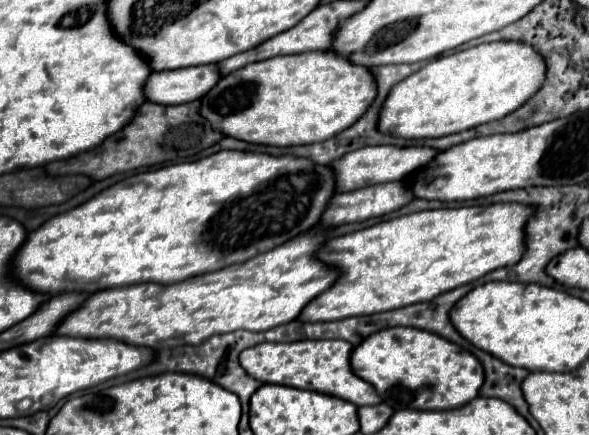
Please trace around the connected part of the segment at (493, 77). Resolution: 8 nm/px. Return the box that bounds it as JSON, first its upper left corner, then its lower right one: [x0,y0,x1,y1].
[378,40,548,138]

